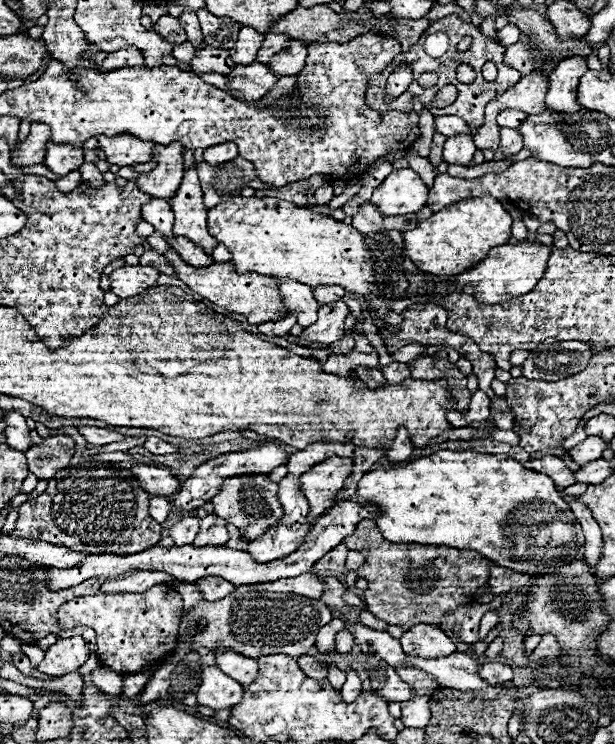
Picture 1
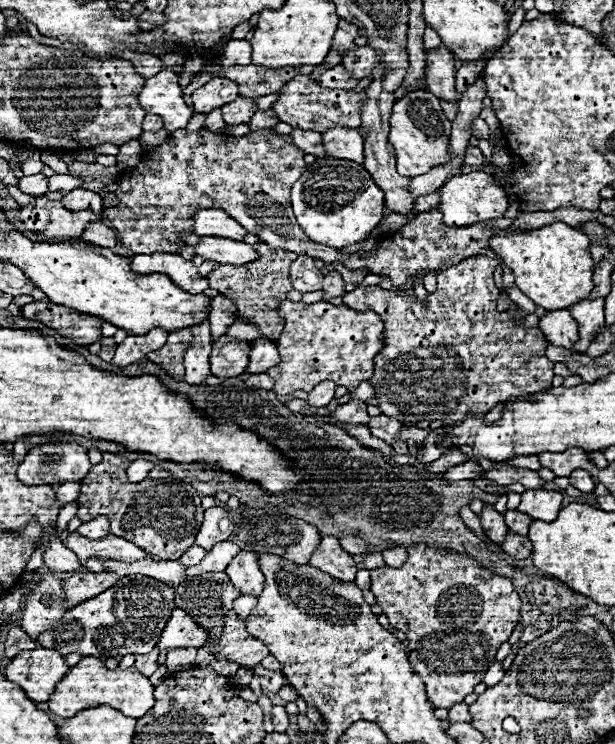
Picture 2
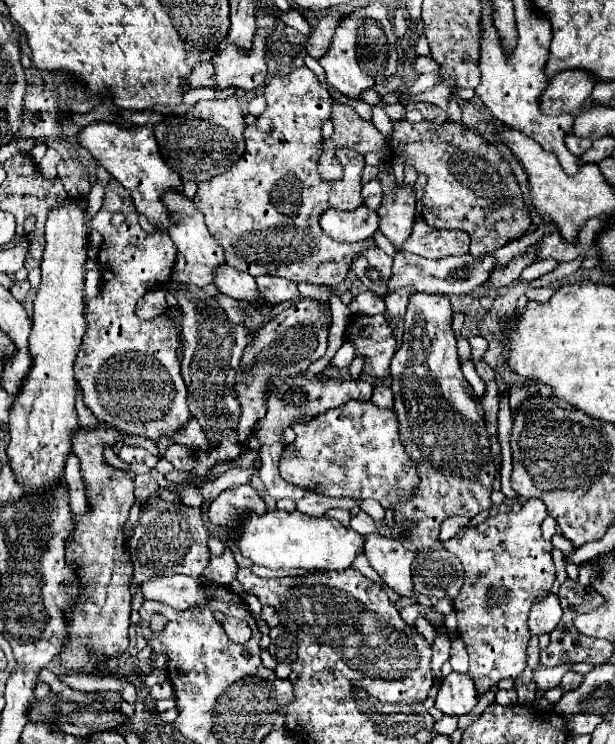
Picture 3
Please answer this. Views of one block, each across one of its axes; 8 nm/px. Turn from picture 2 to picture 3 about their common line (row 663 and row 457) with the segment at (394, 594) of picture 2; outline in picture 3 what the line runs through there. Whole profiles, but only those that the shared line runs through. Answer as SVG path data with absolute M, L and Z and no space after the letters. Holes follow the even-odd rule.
M414 292L404 316L402 344L392 358L390 370L400 440L420 476L416 492L396 504L394 522L398 526L410 522L404 540L416 552L436 546L440 524L446 518L472 518L490 508L492 482L496 478L484 410L480 400L474 398L472 386L462 376L456 338L448 324L452 324L452 304L448 296Z

